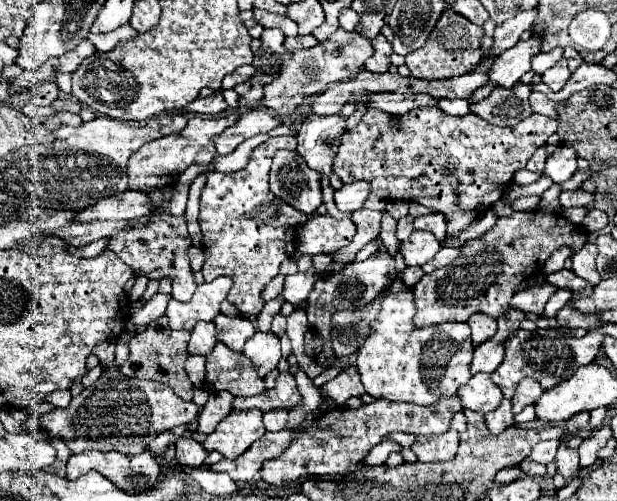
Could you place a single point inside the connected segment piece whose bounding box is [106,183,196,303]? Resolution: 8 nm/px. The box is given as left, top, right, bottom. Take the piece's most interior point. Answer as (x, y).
(162, 251)

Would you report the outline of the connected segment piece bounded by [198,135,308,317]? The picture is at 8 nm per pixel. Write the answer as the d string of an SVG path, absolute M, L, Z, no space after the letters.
M286 135L266 139L254 149L250 163L242 171L210 171L206 175L206 185L200 197L198 223L204 233L202 251L206 255L202 275L206 281L212 281L220 275L230 275L234 279L228 301L238 307L242 317L256 317L262 311L264 287L278 275L280 263L290 259L296 251L296 227L308 221L302 211L286 205L284 201L278 201L278 197L274 197L268 189L268 171L278 149L296 149L296 137Z

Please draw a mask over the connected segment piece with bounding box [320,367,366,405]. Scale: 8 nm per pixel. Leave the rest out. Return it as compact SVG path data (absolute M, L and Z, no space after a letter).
M348 367L336 379L324 383L320 387L320 393L322 393L322 397L330 397L336 405L344 405L350 397L360 397L366 391L364 391L364 385L360 381L358 369Z

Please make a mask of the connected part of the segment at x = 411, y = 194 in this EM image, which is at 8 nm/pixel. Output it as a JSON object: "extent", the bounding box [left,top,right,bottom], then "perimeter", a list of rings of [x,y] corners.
{"extent":[334,107,558,238],"perimeter":[[[368,107],[362,121],[342,135],[340,153],[334,161],[334,173],[344,183],[368,181],[370,193],[378,195],[384,201],[416,201],[430,209],[444,213],[447,218],[446,238],[458,235],[466,225],[470,225],[478,215],[488,211],[502,193],[512,183],[512,175],[518,169],[524,169],[528,159],[536,153],[538,147],[544,147],[548,137],[556,133],[558,123],[546,115],[530,115],[514,127],[488,125],[482,117],[468,113],[464,117],[452,117],[436,107],[414,109],[404,117],[404,127],[394,129],[390,125],[392,115]]]}

